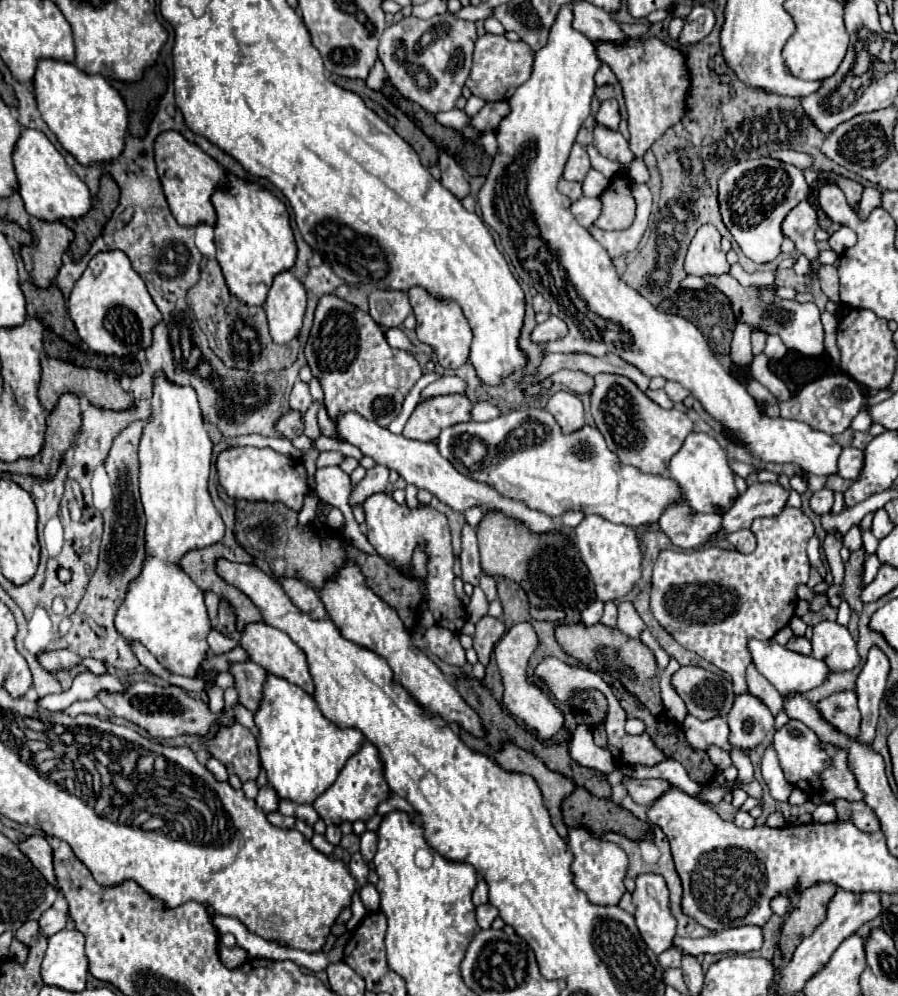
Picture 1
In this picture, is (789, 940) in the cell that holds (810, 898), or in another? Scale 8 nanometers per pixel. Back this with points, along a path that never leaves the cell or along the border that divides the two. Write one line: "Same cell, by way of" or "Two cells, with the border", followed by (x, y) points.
Same cell, by way of (797, 919)

